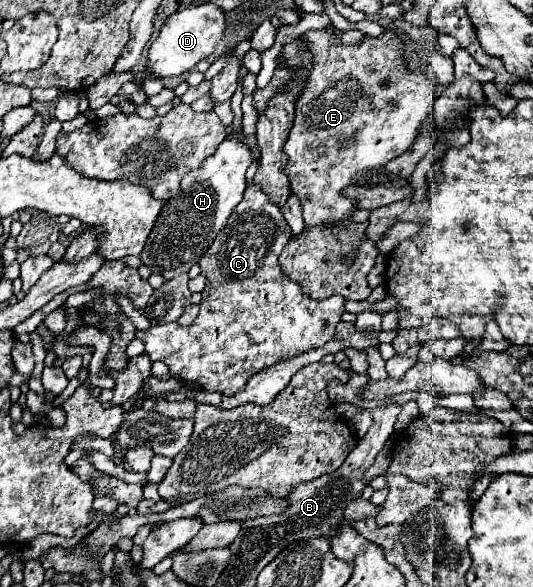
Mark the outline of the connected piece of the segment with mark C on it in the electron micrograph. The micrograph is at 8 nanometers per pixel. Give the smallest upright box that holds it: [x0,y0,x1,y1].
[137,184,345,396]

